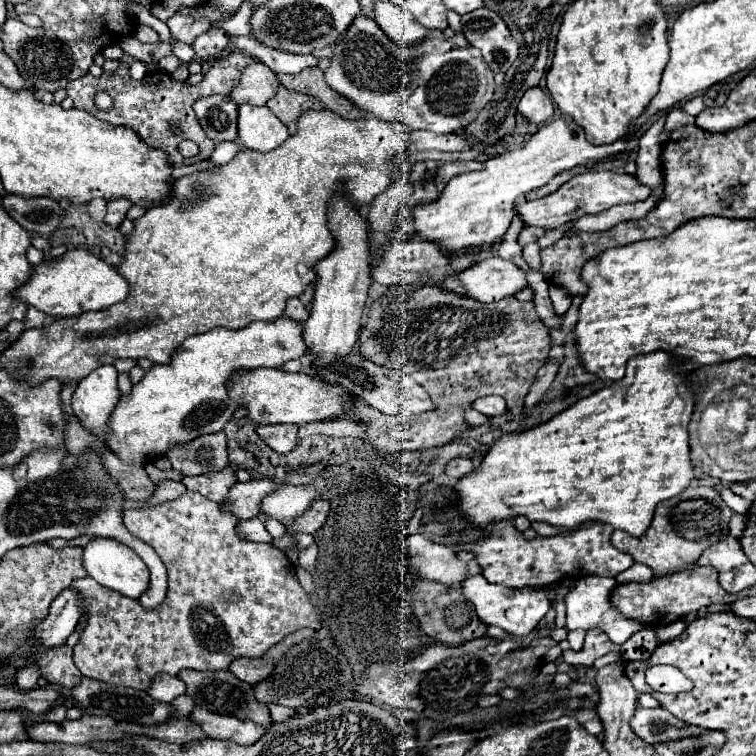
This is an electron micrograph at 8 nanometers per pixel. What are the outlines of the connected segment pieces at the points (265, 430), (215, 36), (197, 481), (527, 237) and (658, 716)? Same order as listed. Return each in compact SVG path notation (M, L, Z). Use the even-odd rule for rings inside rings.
M268 424L258 426L260 438L278 454L288 454L298 446L298 426L296 424Z
M214 26L210 30L206 30L206 34L200 34L192 44L192 48L200 60L208 60L208 58L216 56L226 46L228 46L228 32L222 28L214 28Z
M226 466L220 472L208 472L208 474L202 474L202 476L184 477L182 482L187 490L200 492L206 498L222 504L222 502L226 502L228 488L232 484L236 484L238 480L236 480L234 468Z
M526 226L526 228L522 228L522 232L520 232L518 244L520 244L520 246L526 246L526 244L530 244L530 242L536 242L536 240L538 240L542 234L544 234L544 230L542 230L542 228Z
M636 706L636 712L634 712L634 716L632 716L632 722L630 722L630 726L632 726L632 730L638 734L638 736L642 736L642 740L646 740L648 744L654 744L652 740L650 740L650 736L644 736L644 734L648 734L648 732L652 732L652 730L648 730L648 728L660 728L660 724L672 724L672 726L678 726L678 724L682 724L676 716L672 716L668 710L664 710L662 706L658 706L658 708L642 708L642 706Z

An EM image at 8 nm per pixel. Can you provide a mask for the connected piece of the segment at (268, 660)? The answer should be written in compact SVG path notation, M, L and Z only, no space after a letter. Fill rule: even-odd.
M302 628L302 630L296 630L294 634L288 634L282 642L278 642L276 646L272 646L264 656L260 658L236 658L232 660L230 664L230 672L240 678L242 682L248 682L248 684L256 684L264 678L268 678L274 670L274 666L278 664L278 660L286 654L286 650L306 638L314 638L316 630L310 630L310 628Z

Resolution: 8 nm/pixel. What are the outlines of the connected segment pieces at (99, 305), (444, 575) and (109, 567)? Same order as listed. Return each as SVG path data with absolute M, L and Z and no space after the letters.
M74 248L32 268L30 278L14 292L14 298L54 318L70 318L88 310L102 310L128 296L128 282L86 248Z
M410 534L410 564L418 568L418 574L426 580L442 582L446 586L460 586L468 576L466 562L458 560L452 546L436 544L422 534Z
M92 538L84 548L84 568L98 584L116 590L128 598L140 598L148 588L148 568L128 546L110 538Z

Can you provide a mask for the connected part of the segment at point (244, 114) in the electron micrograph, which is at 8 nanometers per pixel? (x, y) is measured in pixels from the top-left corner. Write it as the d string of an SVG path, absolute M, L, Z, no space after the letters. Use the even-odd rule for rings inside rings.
M242 104L238 112L238 138L248 150L270 152L290 136L288 128L266 106Z

